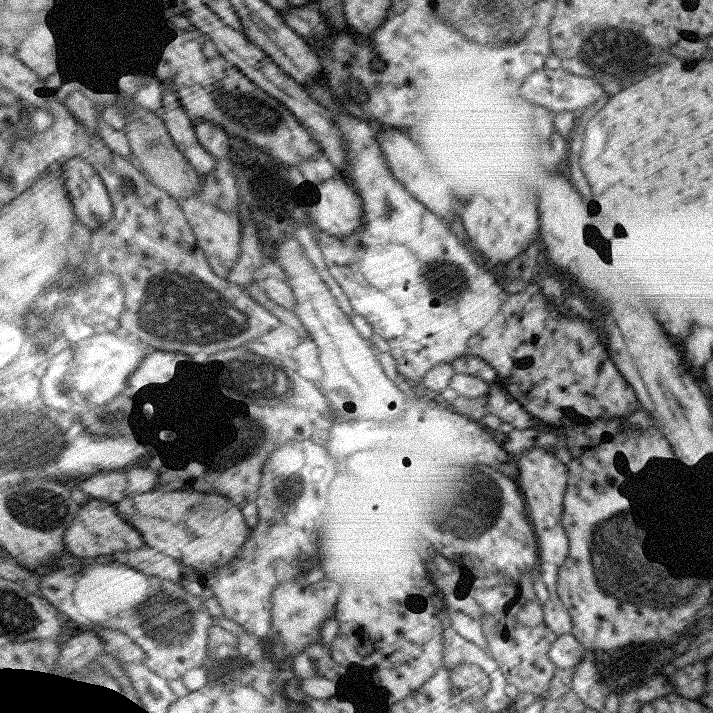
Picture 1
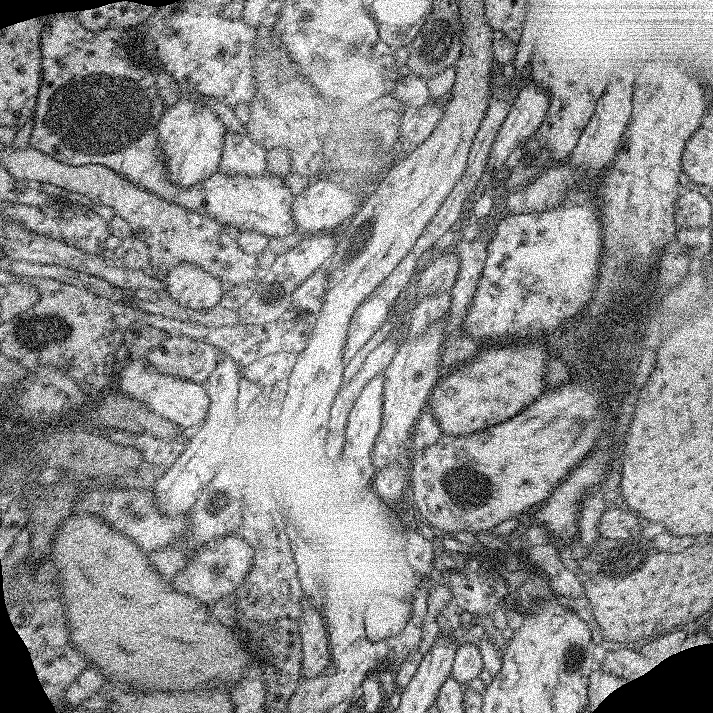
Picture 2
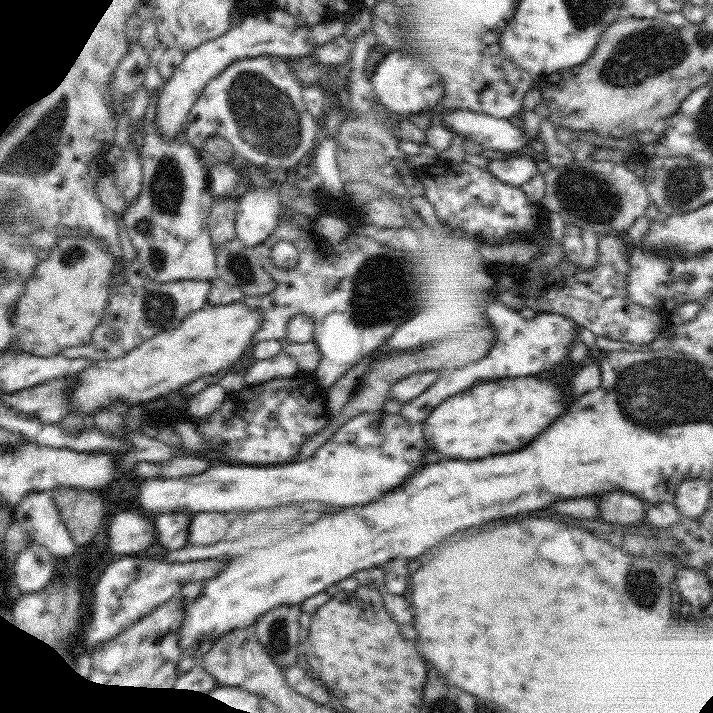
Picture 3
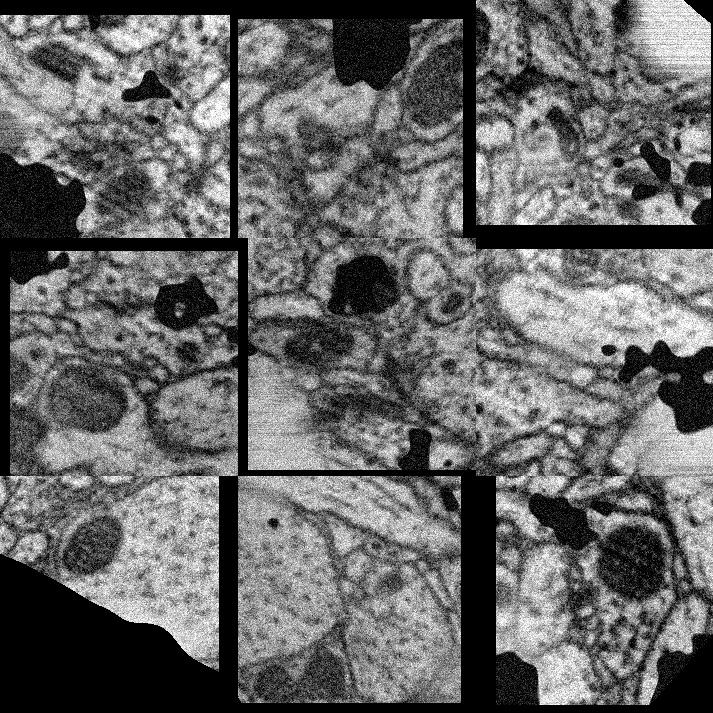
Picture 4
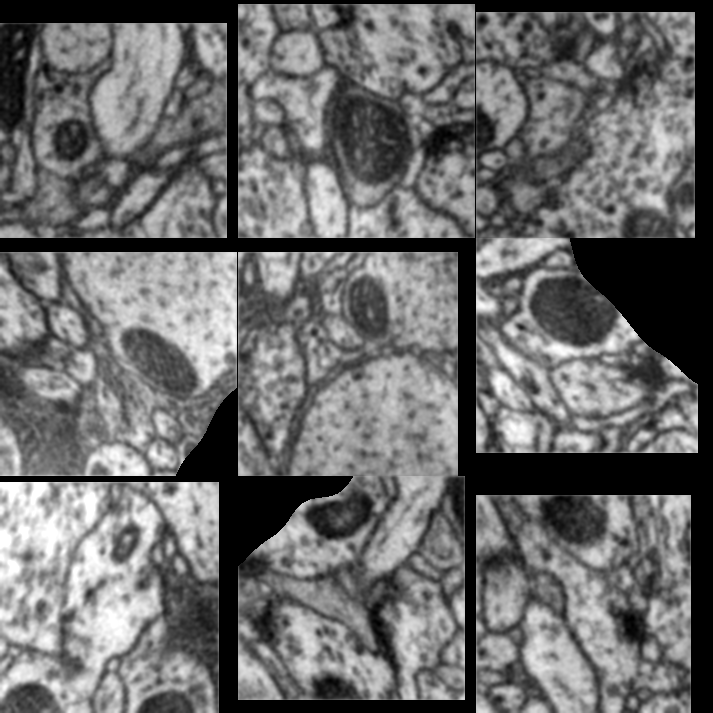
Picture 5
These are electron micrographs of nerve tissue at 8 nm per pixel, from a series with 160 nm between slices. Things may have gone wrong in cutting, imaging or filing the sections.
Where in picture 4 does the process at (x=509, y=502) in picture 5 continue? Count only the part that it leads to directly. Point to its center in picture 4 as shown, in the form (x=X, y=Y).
(x=337, y=97)

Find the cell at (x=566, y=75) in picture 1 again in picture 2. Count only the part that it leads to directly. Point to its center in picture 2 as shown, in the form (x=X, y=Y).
(x=616, y=523)

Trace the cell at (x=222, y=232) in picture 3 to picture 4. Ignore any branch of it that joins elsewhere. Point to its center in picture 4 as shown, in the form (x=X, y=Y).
(x=502, y=169)

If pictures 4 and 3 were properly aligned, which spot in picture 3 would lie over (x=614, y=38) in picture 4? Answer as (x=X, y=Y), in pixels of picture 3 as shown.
(x=87, y=135)

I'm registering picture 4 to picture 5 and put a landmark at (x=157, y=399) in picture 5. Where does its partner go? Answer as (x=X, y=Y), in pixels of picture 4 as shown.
(x=56, y=540)

